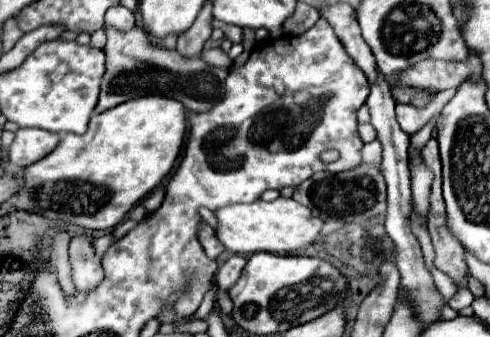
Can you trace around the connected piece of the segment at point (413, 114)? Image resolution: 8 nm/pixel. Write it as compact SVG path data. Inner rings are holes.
M397 105L397 121L401 129L407 131L409 135L417 133L429 119L431 113L427 113L425 109L415 109L413 105Z

